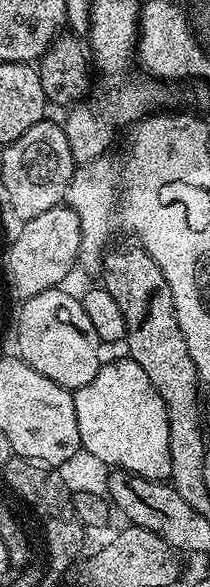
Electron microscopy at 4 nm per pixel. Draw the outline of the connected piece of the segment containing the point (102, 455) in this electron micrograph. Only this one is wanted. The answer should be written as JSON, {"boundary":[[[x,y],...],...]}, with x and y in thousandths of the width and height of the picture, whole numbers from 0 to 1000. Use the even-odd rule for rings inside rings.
{"boundary":[[[586,610],[586,613],[510,612],[490,618],[486,629],[457,637],[457,644],[438,644],[438,651],[419,651],[419,658],[352,668],[352,690],[362,692],[362,726],[381,733],[381,753],[405,770],[457,773],[457,780],[476,780],[476,787],[495,787],[529,799],[614,804],[629,811],[681,811],[710,818],[762,819],[786,819],[805,813],[819,801],[819,780],[800,773],[800,698],[781,692],[743,658],[724,658],[724,651],[705,651],[705,637],[686,637],[686,630],[667,630],[667,624],[643,613],[614,610]]]}

